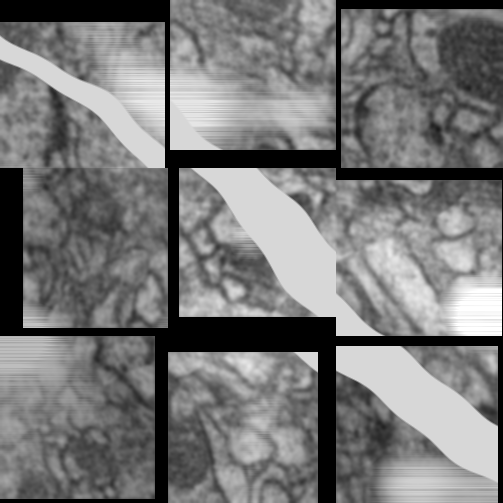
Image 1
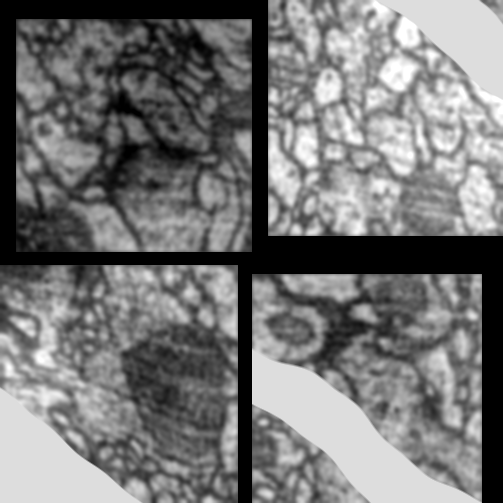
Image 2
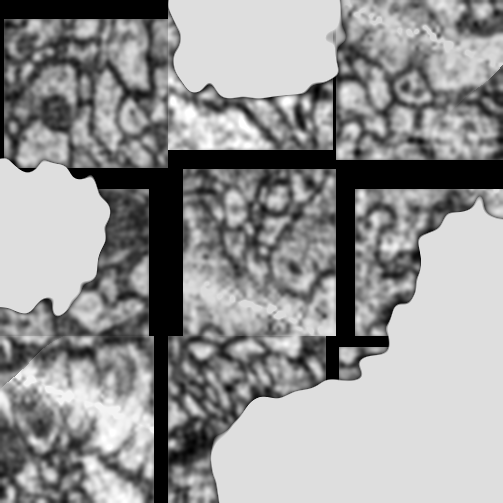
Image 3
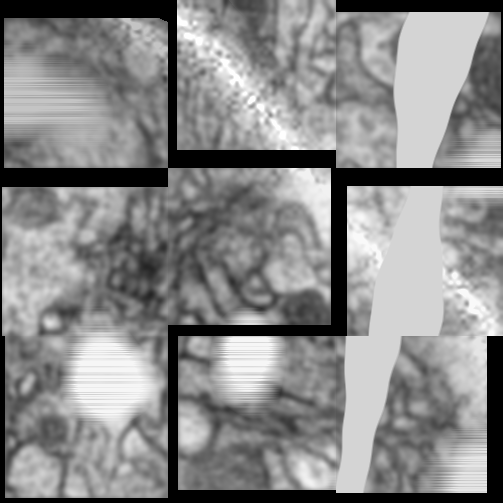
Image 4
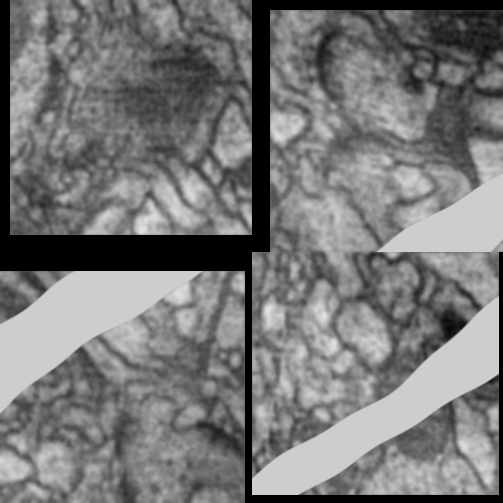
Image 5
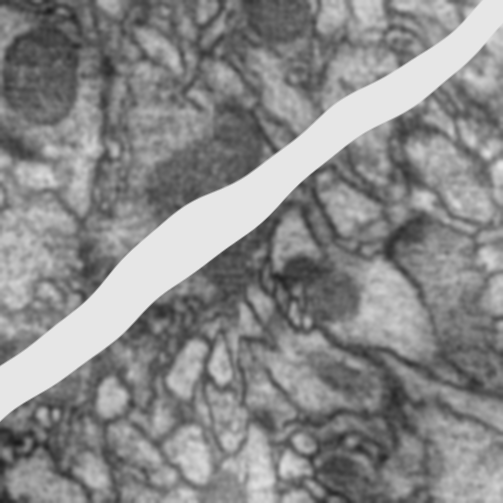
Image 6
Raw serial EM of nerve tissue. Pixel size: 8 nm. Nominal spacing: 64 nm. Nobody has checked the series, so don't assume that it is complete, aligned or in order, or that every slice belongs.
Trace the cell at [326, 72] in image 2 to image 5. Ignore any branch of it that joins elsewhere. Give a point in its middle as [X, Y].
[276, 315]

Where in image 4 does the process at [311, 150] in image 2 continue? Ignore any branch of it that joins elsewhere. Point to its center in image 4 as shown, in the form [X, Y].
[76, 489]

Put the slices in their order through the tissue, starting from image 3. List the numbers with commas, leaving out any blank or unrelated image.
3, 4, 1, 5, 6, 2

